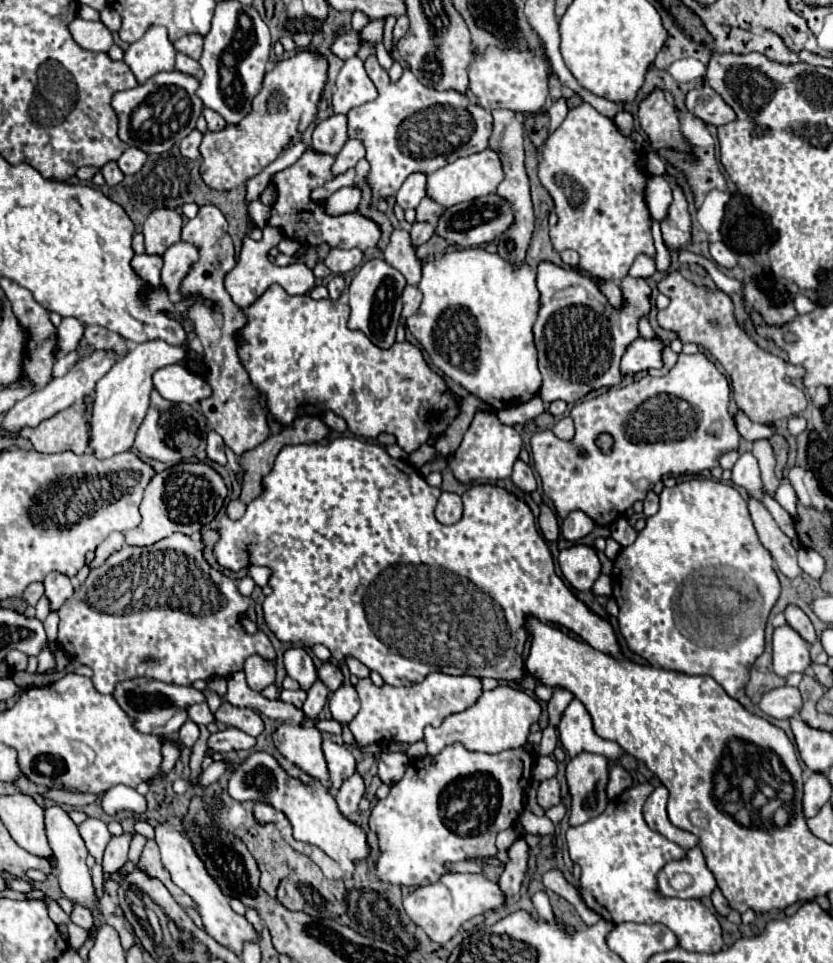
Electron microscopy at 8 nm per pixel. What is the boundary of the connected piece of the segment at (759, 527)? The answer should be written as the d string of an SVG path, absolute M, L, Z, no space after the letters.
M748 501L748 509L754 521L754 527L758 531L760 543L770 551L772 559L776 561L778 569L794 579L802 573L802 569L796 563L796 549L792 547L792 541L782 533L782 529L776 525L776 521L772 521L772 515L768 513L768 509L764 509L764 505L760 505L760 501Z

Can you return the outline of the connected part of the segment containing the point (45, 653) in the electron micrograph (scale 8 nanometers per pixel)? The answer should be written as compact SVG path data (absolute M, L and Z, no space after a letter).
M44 647L44 649L42 649L42 653L38 655L38 669L36 669L36 673L46 673L46 671L48 671L48 669L52 669L52 667L54 667L52 649Z

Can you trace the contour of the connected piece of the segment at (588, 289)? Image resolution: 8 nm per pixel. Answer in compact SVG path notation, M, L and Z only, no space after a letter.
M542 261L538 265L540 313L534 323L534 341L538 349L538 367L544 377L544 383L540 387L540 397L546 405L550 405L556 399L562 399L566 403L576 403L594 389L614 387L622 381L620 359L624 355L624 349L638 337L640 317L648 315L650 311L650 287L644 279L634 279L630 275L624 277L620 287L622 287L622 295L626 297L626 305L618 311L608 303L608 299L598 291L598 287L584 275L572 269L558 267L548 261Z

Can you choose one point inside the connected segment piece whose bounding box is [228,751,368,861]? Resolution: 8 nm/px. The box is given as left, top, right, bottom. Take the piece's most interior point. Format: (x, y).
(315, 819)

